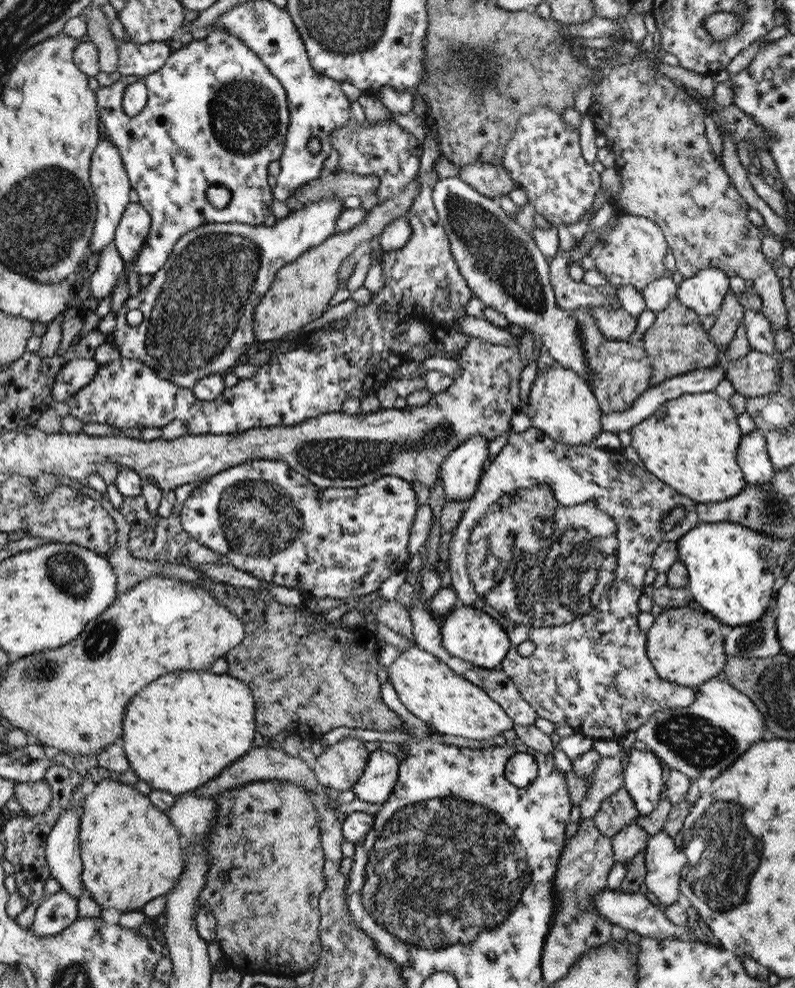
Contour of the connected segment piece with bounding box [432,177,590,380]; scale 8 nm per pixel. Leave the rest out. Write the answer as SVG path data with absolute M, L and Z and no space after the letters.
M458 177L438 179L436 184L434 184L432 200L434 200L434 208L436 208L436 212L438 212L439 224L444 227L444 230L448 235L448 241L450 241L450 248L454 255L455 262L458 263L460 273L464 276L473 297L478 298L485 307L492 307L493 309L498 310L498 312L502 313L510 323L529 331L534 338L536 338L539 345L543 345L549 351L550 356L552 356L554 360L561 365L576 371L581 377L590 380L590 365L588 365L588 359L586 359L586 351L584 351L584 347L582 347L583 337L581 336L581 329L577 322L577 317L574 315L574 311L558 307L555 293L553 292L552 286L549 284L549 264L538 246L536 246L532 235L528 234L528 232L518 224L517 218L510 217L508 212L505 212L500 208L498 199L491 199L480 194L477 190L474 190L472 186L463 180L460 180Z

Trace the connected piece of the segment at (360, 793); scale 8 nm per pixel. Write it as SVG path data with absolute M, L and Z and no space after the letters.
M373 747L370 754L367 769L352 790L360 801L383 804L396 785L400 761L377 747Z

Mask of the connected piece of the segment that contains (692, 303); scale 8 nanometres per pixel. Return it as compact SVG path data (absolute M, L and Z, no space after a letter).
M718 268L699 271L693 278L684 279L677 287L676 299L696 311L701 321L708 315L718 316L718 309L730 293L729 277Z

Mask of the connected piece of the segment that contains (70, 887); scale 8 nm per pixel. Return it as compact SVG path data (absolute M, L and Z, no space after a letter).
M68 806L63 810L46 841L46 860L50 878L54 878L62 890L72 897L85 894L82 884L82 862L80 862L80 818L83 806Z

